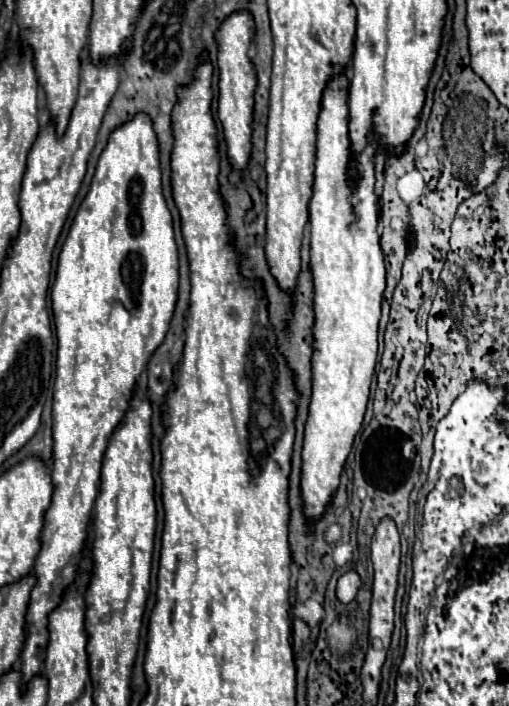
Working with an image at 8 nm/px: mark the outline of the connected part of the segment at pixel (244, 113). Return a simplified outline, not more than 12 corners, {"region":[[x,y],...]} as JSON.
{"region":[[252,15],[218,29],[220,97],[228,157],[250,157],[256,71],[248,59]]}

